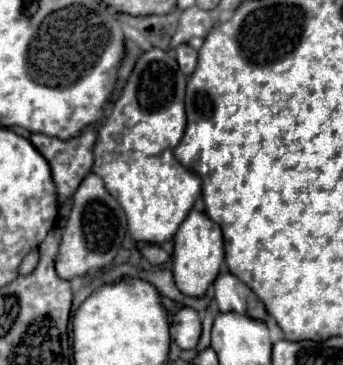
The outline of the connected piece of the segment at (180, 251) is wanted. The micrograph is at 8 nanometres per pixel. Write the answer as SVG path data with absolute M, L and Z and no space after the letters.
M192 209L174 237L174 281L176 281L176 287L188 297L204 297L208 287L220 275L222 263L224 263L224 239L222 239L220 227L206 213L198 213L196 209Z

